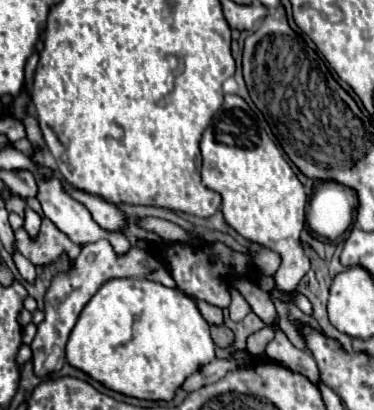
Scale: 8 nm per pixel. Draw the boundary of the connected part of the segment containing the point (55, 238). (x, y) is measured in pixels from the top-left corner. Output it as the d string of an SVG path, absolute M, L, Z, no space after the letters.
M42 219L40 235L36 241L32 241L26 229L20 227L16 231L16 247L34 265L48 265L56 261L60 253L68 253L68 257L74 259L80 251L80 247L74 245L50 219Z

